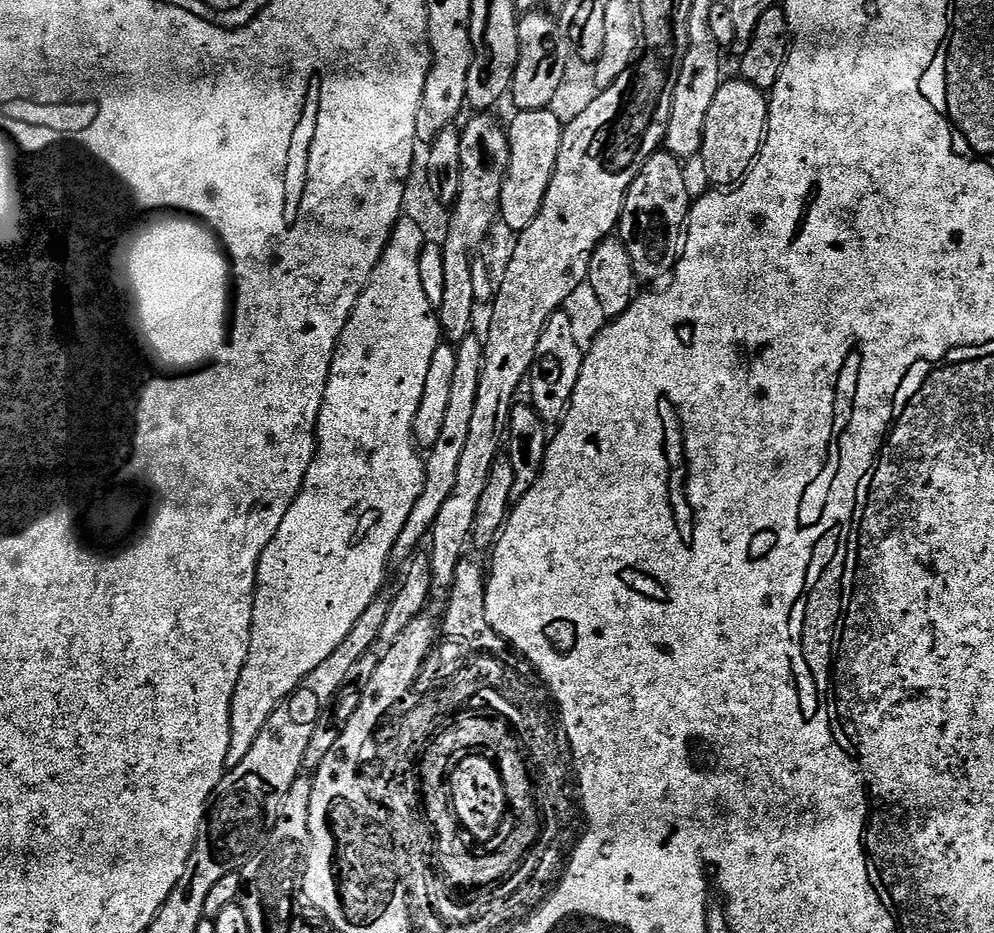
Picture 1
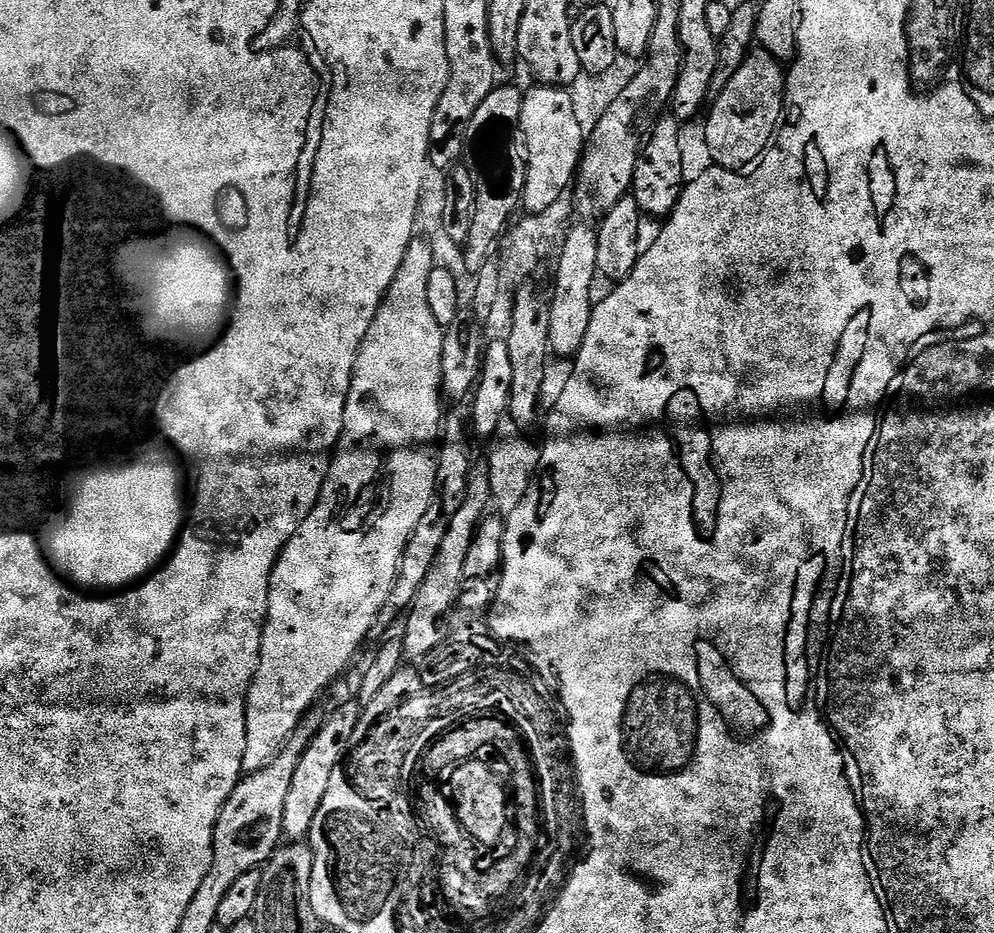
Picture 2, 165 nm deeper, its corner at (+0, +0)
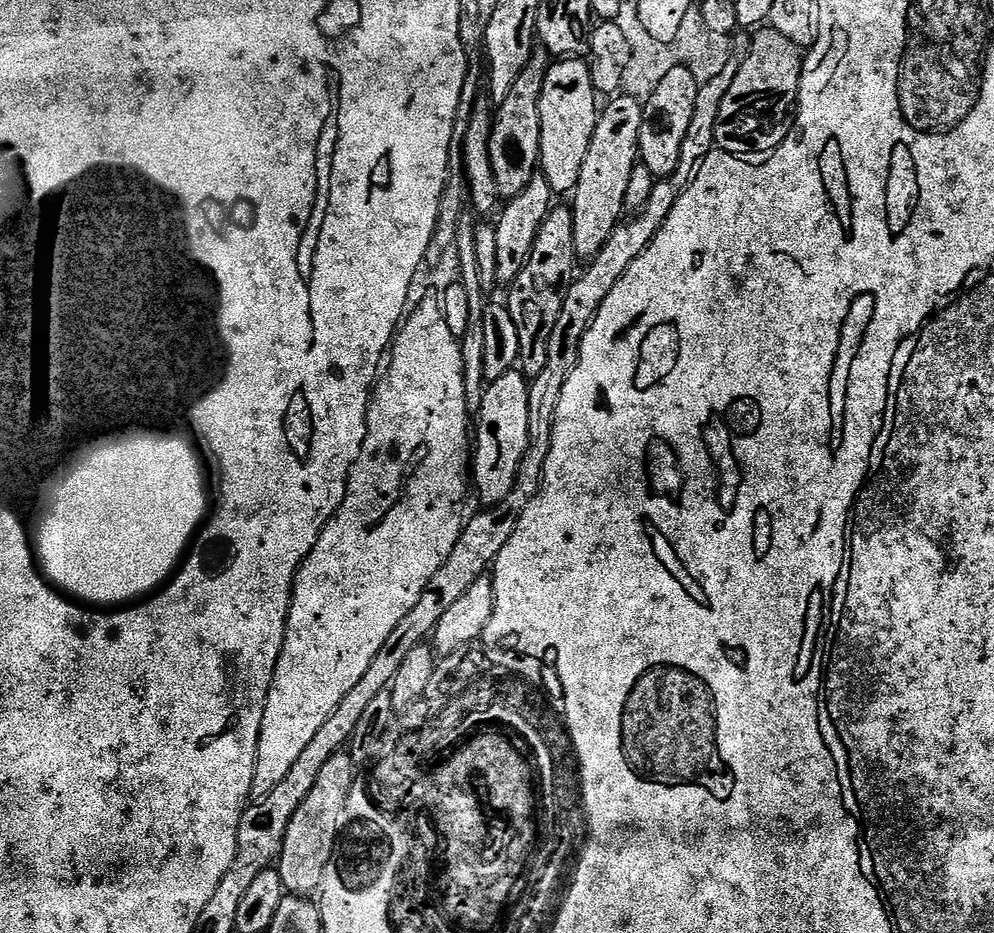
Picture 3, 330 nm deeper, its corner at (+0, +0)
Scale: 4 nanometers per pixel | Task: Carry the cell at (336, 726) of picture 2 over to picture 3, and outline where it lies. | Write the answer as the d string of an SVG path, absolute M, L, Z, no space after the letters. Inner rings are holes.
M344 750L336 752L334 758L330 758L330 762L322 766L318 773L318 782L314 782L310 794L306 794L306 802L302 802L298 810L294 810L294 818L290 818L278 861L285 893L308 898L319 889L326 866L333 863L334 853L342 836L340 823L344 816L346 820L353 783L354 765L351 755Z

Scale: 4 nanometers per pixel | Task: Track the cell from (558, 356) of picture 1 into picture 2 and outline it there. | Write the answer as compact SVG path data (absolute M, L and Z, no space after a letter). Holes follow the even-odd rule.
M573 223L568 229L568 236L559 245L560 261L556 264L556 285L550 291L550 349L560 356L575 357L579 352L582 342L586 338L586 330L590 330L590 318L594 307L592 296L592 283L598 280L596 267L598 266L598 238L597 229L588 224Z

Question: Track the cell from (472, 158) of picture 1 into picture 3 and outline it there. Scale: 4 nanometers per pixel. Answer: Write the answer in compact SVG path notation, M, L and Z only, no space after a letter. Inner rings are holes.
M539 54L533 55L525 69L518 75L517 81L510 88L506 100L495 109L490 134L490 166L494 166L496 194L501 201L507 202L522 194L530 186L533 176L537 175L540 162L540 95L544 85L544 75L548 73L549 61L544 61Z

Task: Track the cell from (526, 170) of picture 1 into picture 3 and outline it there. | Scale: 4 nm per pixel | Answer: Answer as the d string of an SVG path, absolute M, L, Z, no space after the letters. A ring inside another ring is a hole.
M560 58L557 59L549 67L548 73L544 75L544 85L542 86L542 94L540 95L540 162L538 165L539 171L546 178L546 182L550 184L550 190L553 194L571 194L576 190L578 182L578 174L582 174L582 162L586 162L586 150L590 150L590 138L596 129L596 118L598 115L598 104L596 108L596 99L598 99L596 87L592 84L592 75L588 69L587 63L580 58Z

